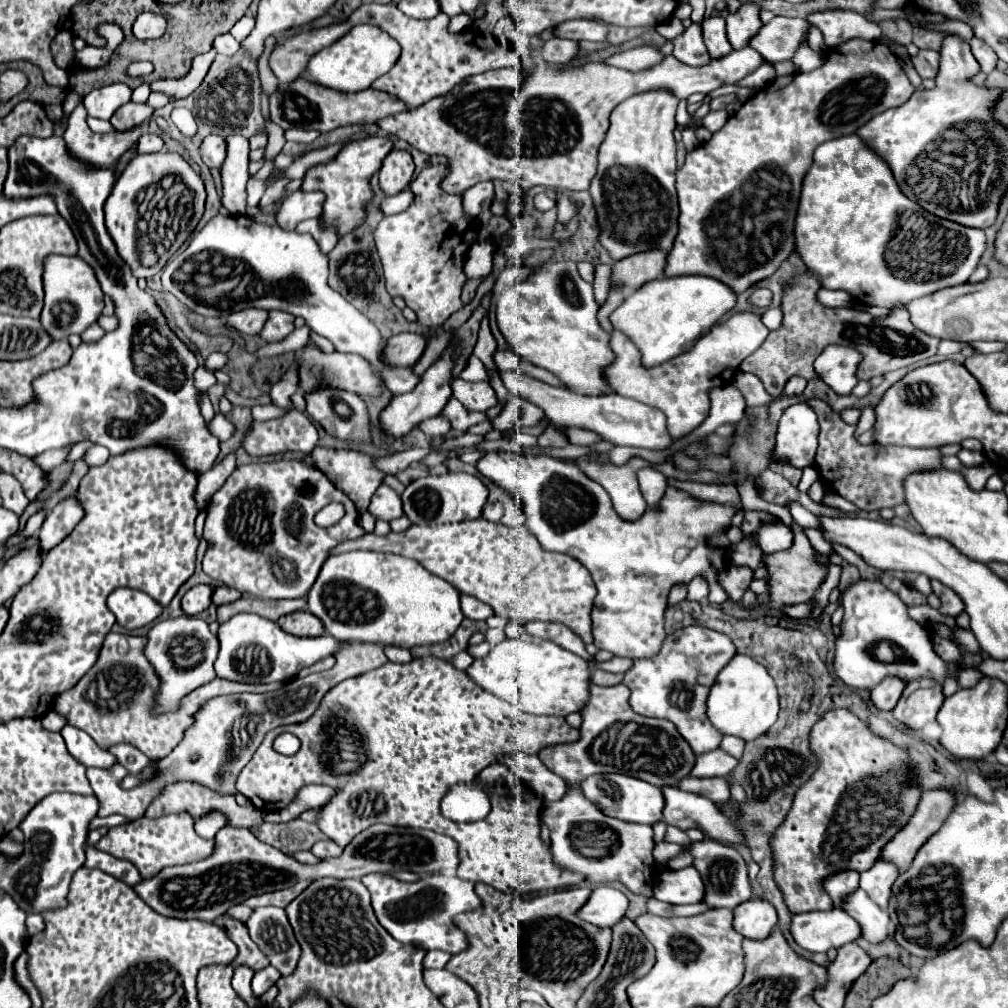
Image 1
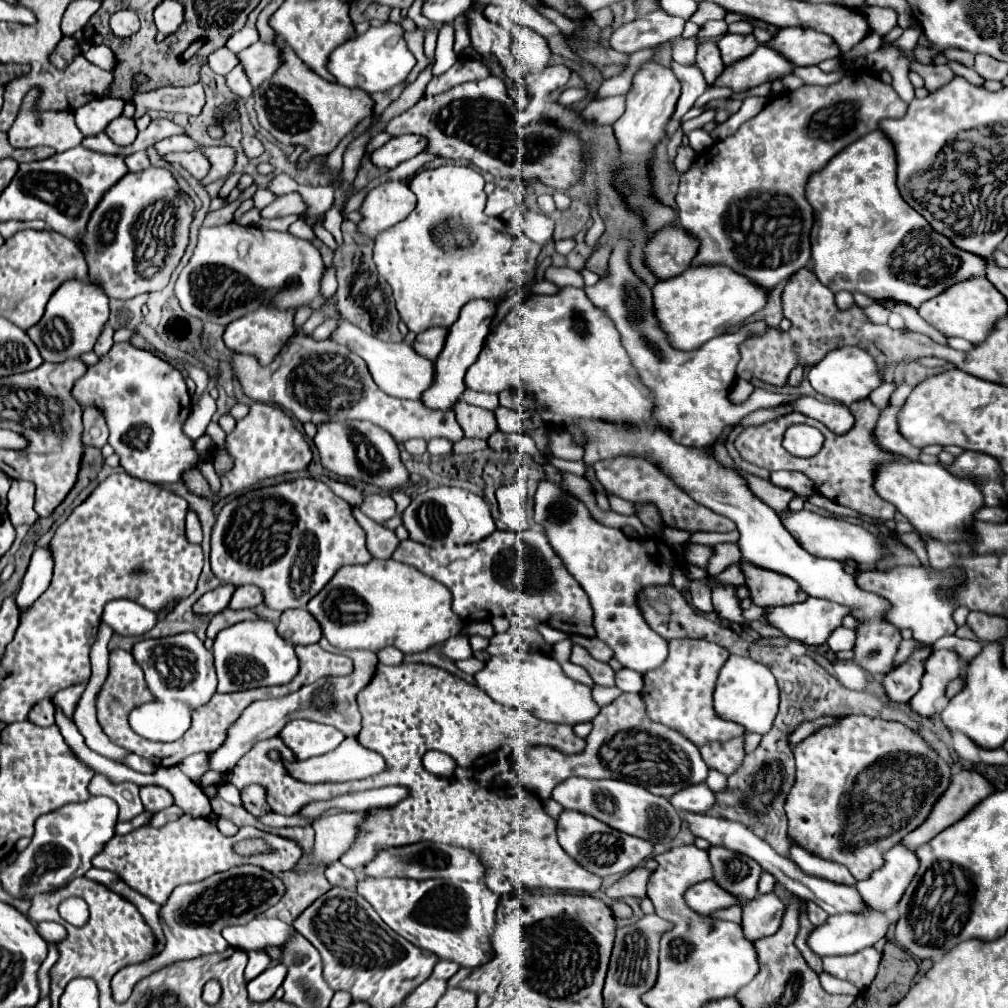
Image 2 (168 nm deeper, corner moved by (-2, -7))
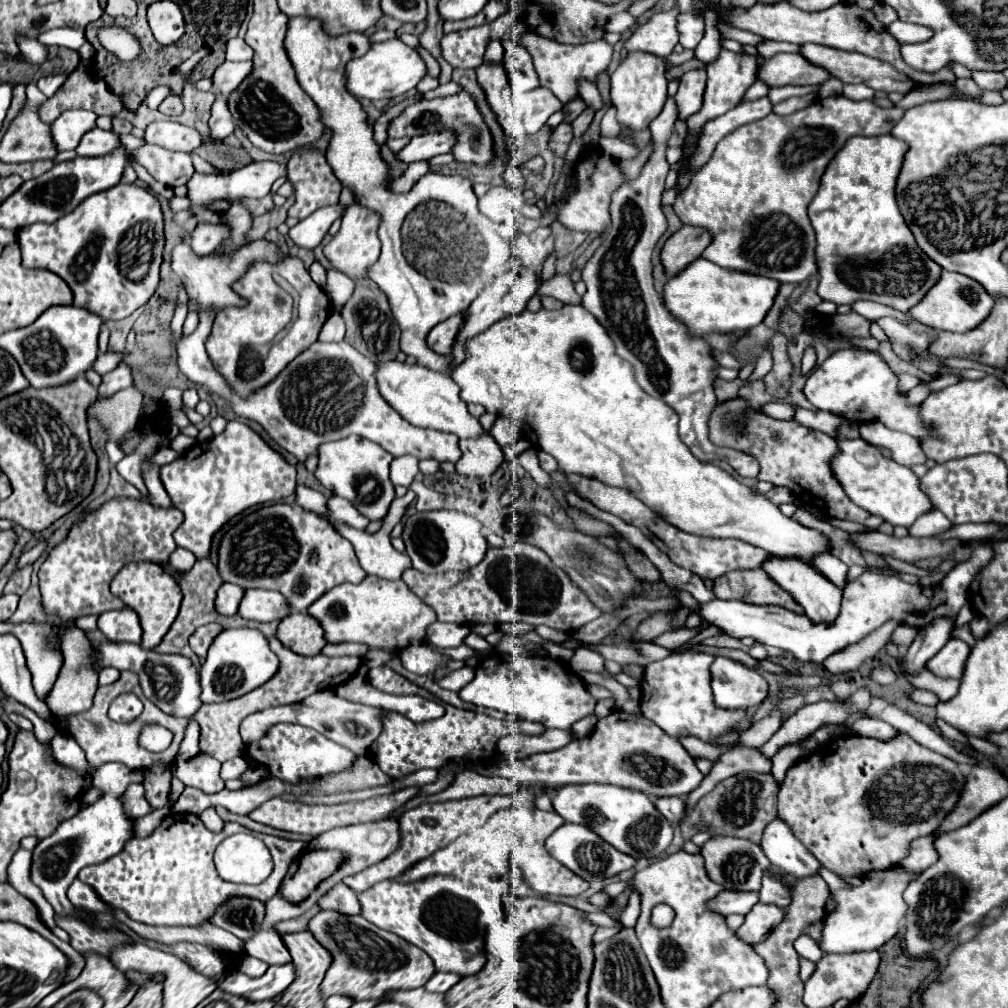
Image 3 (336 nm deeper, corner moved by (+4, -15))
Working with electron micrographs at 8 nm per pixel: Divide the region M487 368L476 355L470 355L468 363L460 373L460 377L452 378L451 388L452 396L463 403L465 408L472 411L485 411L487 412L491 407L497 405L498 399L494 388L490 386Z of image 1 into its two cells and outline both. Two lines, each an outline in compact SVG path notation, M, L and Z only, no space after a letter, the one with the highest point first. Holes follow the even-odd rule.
M470 355L468 363L460 373L460 377L469 382L489 381L487 368L476 355Z
M461 377L452 378L452 396L472 411L487 412L497 405L498 399L489 381L469 382Z

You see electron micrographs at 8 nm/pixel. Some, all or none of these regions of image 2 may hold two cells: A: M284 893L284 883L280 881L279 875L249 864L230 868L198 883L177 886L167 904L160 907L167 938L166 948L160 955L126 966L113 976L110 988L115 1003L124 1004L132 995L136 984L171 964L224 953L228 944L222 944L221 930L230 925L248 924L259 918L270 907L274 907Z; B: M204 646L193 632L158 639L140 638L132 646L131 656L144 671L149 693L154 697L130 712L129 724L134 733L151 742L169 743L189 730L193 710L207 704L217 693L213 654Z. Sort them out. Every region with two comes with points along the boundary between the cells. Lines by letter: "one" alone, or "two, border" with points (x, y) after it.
A: one
B: one

